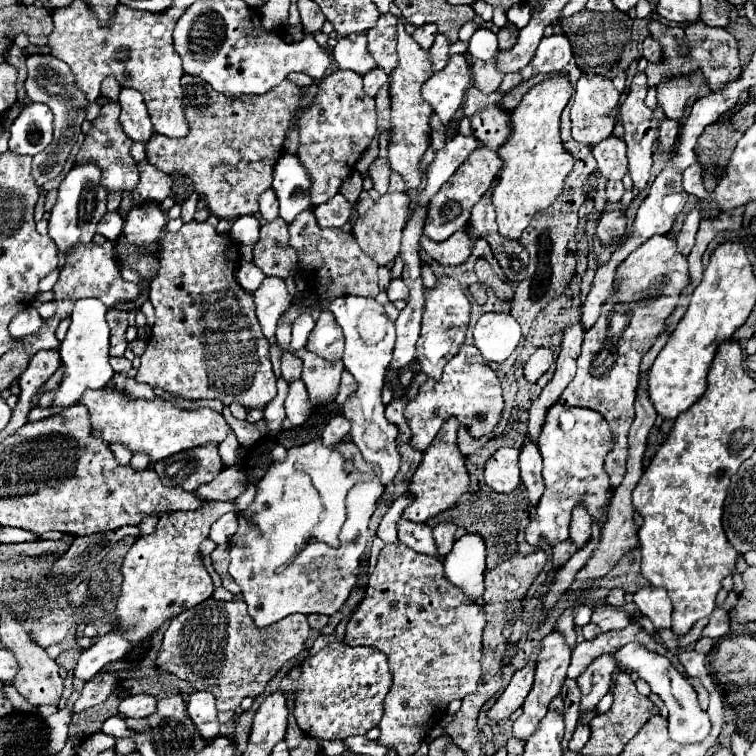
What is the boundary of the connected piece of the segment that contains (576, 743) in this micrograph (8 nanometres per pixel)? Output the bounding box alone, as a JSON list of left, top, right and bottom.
[568,724,590,752]

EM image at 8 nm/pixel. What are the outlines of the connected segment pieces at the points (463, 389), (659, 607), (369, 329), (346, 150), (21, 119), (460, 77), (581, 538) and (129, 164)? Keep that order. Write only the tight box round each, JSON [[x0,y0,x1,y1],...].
[[406,344,504,452],[634,588,672,630],[305,296,400,486],[298,70,376,206],[10,102,54,156],[422,56,470,124],[570,502,592,548],[74,102,138,192]]

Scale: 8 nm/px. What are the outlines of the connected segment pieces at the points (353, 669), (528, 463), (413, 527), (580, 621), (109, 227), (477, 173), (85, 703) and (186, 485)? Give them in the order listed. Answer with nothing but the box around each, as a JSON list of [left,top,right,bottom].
[[294,642,392,740],[520,438,544,506],[398,518,438,556],[574,604,592,628],[98,212,124,240],[424,146,502,242],[74,672,118,712],[154,442,222,492]]

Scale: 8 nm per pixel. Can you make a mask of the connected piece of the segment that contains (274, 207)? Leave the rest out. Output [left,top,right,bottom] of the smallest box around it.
[258,188,278,220]

